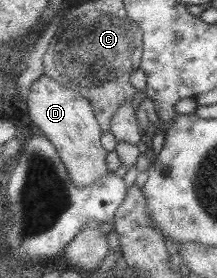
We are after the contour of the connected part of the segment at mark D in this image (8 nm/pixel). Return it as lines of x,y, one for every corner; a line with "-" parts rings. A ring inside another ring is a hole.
45,74
31,85
27,96
30,120
56,146
65,164
66,175
75,186
89,188
100,181
107,170
109,152
101,144
101,125
92,102
80,92
65,86

